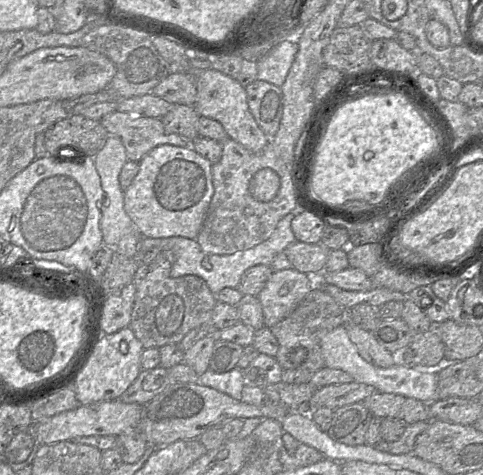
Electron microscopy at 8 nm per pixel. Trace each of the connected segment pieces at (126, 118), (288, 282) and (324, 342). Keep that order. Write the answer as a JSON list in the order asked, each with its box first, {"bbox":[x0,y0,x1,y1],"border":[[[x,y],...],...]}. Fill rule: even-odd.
[{"bbox":[100,111,190,162],"border":[[[114,111],[100,120],[109,135],[118,136],[126,150],[127,159],[139,162],[153,148],[169,144],[190,146],[189,141],[176,133],[167,133],[161,118]]]},{"bbox":[258,268,316,328],"border":[[[294,268],[273,271],[258,294],[264,326],[271,328],[287,317],[315,287],[316,280]]]},{"bbox":[320,326,438,404],"border":[[[338,326],[325,333],[320,340],[320,349],[325,367],[342,370],[348,373],[354,381],[372,386],[377,392],[397,394],[426,404],[438,400],[435,370],[408,367],[401,362],[397,362],[390,368],[376,367],[360,356],[345,326]]]}]

